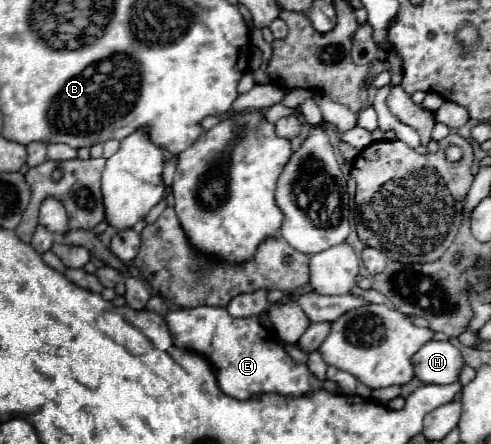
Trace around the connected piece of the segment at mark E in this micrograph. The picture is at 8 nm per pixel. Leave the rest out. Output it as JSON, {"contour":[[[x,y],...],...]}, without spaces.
{"contour":[[[198,306],[190,310],[170,310],[164,316],[172,340],[180,348],[204,354],[214,370],[218,370],[220,390],[232,398],[246,400],[256,394],[276,392],[284,396],[302,396],[322,388],[322,382],[304,364],[294,364],[284,348],[268,336],[256,316],[234,318],[226,308]]]}

